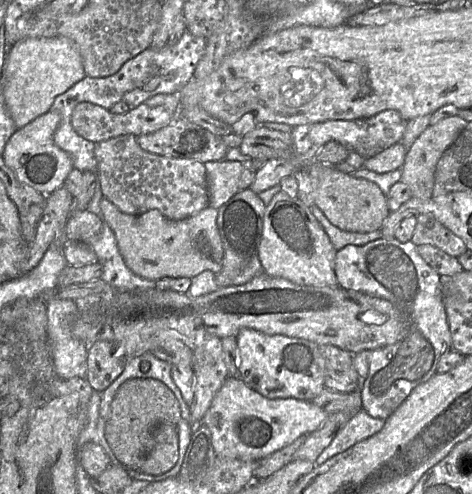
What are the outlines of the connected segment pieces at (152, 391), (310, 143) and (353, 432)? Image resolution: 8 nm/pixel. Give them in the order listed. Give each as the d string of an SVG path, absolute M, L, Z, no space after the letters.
M152 378L130 379L120 386L112 401L105 438L123 467L139 471L153 446L156 428L164 423L178 425L180 419L180 405L163 382Z
M384 110L371 117L353 120L327 120L297 125L290 132L297 151L307 159L314 159L318 150L328 141L335 140L350 151L383 151L401 142L406 131L406 120L396 110Z
M363 409L359 410L318 456L316 465L325 463L333 456L378 433L384 424L385 420L373 418Z

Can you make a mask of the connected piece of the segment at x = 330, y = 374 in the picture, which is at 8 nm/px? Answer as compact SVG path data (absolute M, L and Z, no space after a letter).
M319 345L325 360L325 389L339 393L359 390L362 379L353 365L353 355L332 345Z

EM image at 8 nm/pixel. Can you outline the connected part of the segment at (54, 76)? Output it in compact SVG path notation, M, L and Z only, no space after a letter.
M24 38L9 50L3 66L1 86L6 109L17 129L48 112L56 96L85 77L81 55L69 38Z

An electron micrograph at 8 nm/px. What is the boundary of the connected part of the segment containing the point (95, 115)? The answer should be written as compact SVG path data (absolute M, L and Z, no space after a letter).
M80 102L72 112L71 124L79 136L98 143L124 134L140 136L142 134L153 133L169 125L174 118L163 106L150 107L145 103L141 103L124 114L115 114L91 102Z

